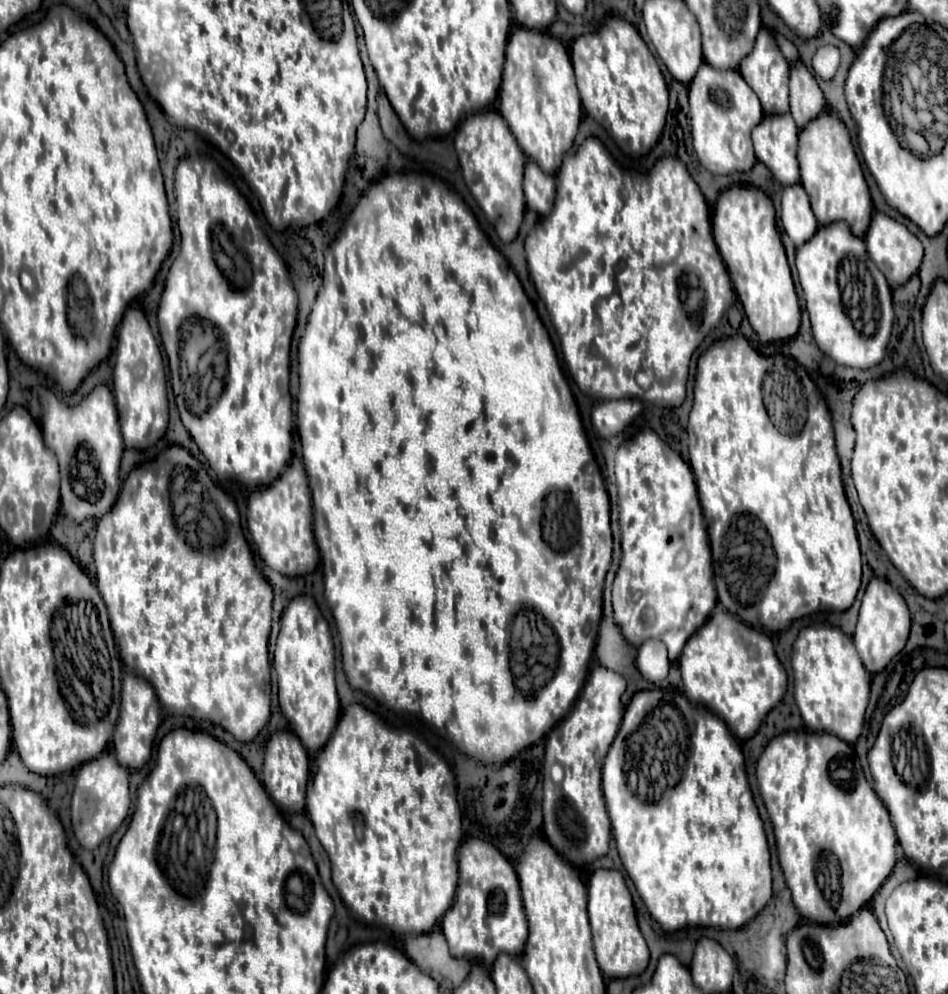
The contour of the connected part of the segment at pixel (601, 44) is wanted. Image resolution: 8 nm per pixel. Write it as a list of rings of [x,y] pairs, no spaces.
[[[619,15],[603,23],[605,31],[581,35],[571,45],[571,63],[577,77],[583,109],[611,133],[617,145],[631,155],[647,153],[659,139],[669,105],[663,73],[637,29]]]

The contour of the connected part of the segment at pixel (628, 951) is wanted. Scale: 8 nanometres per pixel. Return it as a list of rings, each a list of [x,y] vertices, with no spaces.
[[[597,869],[589,879],[589,919],[599,967],[605,977],[641,975],[649,965],[649,947],[639,931],[631,893],[617,869]]]

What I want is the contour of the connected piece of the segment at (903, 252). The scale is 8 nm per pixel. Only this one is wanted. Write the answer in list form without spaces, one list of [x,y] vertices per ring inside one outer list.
[[[875,211],[871,225],[865,233],[865,243],[867,243],[867,253],[869,257],[875,261],[875,265],[879,267],[879,271],[883,271],[883,275],[887,277],[887,281],[891,283],[891,287],[903,285],[909,281],[911,275],[917,273],[921,259],[923,259],[923,245],[921,241],[899,221],[895,221],[893,217]]]

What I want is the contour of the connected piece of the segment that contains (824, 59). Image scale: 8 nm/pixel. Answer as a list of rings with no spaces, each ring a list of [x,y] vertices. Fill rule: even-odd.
[[[821,47],[817,49],[815,57],[813,57],[813,69],[819,77],[823,79],[831,79],[835,75],[839,67],[839,53],[837,49],[829,49],[829,47]]]

